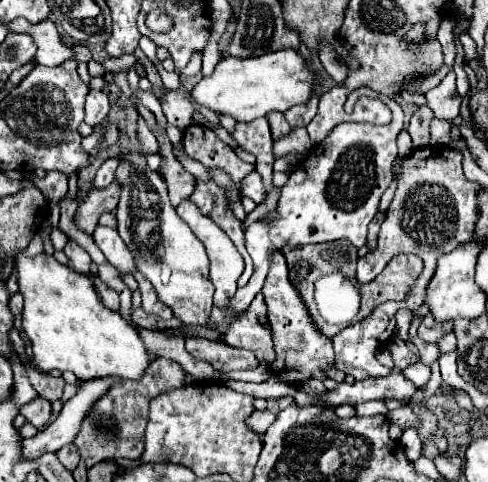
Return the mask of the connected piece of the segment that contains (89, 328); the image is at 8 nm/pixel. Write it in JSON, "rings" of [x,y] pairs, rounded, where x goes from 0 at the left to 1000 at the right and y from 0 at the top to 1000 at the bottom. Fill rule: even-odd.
{"rings":[[[49,525],[33,529],[33,558],[37,558],[37,595],[49,616],[49,645],[45,645],[45,678],[66,707],[70,753],[86,770],[148,770],[160,786],[217,786],[217,782],[246,782],[283,790],[299,761],[307,757],[307,737],[287,703],[287,691],[275,674],[266,674],[242,645],[230,645],[205,629],[201,608],[193,604],[189,579],[180,571],[156,571],[139,550],[119,546],[107,529],[82,525],[78,533],[61,537]]]}

